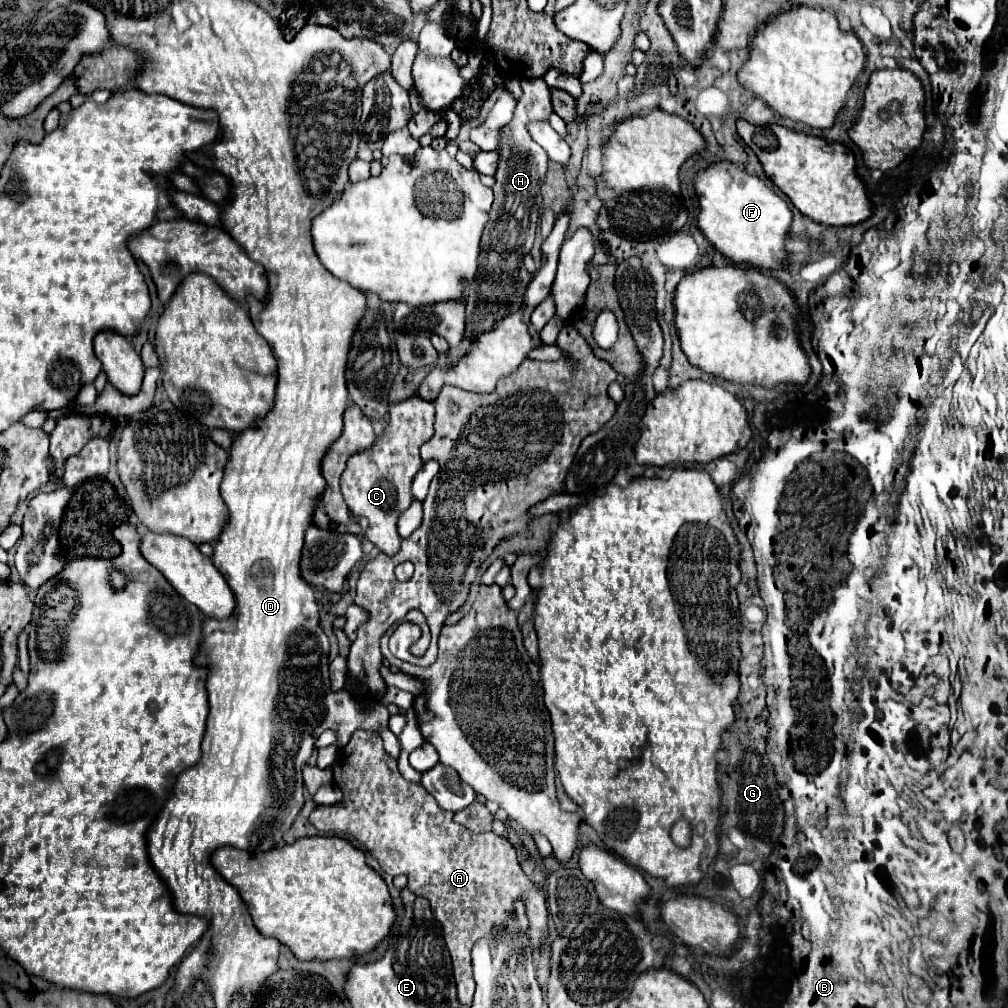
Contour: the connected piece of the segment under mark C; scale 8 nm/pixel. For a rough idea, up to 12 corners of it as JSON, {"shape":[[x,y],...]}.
{"shape":[[433,404],[389,410],[373,448],[351,456],[341,492],[365,536],[399,552],[399,514],[413,502]]}

